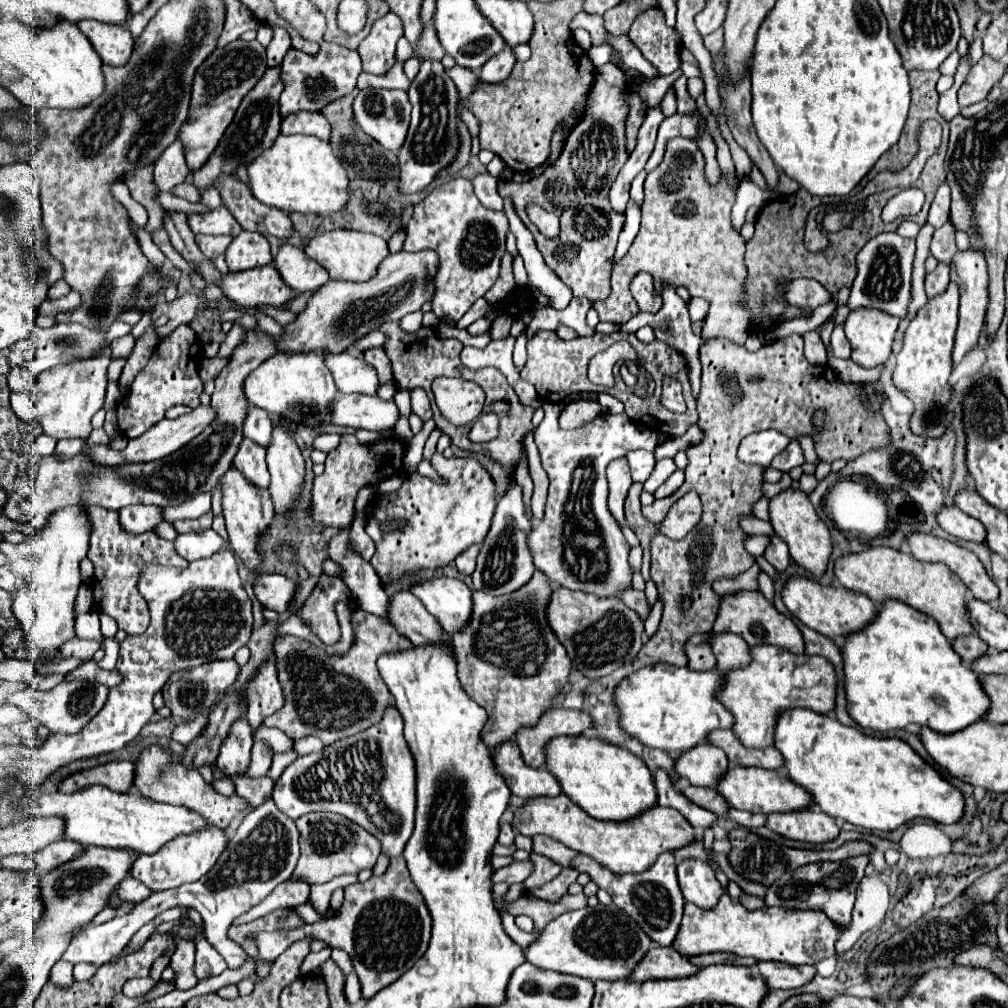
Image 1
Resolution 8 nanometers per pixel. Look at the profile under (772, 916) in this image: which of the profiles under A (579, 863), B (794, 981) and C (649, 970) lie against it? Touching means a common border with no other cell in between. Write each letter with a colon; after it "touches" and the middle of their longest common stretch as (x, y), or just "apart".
A: touches (679, 924)
B: touches (787, 963)
C: touches (679, 952)

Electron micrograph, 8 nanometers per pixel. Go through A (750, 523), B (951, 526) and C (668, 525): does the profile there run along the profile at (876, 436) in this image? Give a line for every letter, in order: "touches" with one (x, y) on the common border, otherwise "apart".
A: touches (740, 525)
B: apart
C: touches (693, 526)

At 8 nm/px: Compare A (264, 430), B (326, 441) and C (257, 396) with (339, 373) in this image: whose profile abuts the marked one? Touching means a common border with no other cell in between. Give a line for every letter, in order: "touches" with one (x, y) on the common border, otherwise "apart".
A: apart
B: apart
C: touches (330, 372)

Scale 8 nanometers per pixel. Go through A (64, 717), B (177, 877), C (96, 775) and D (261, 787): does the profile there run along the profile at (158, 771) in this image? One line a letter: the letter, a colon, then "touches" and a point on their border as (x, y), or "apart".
A: apart
B: touches (217, 826)
C: touches (134, 776)
D: touches (245, 798)

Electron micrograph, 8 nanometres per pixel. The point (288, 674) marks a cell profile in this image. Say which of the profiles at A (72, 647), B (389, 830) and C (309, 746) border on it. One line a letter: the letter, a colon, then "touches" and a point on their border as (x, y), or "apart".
A: apart
B: touches (363, 730)
C: touches (311, 735)

